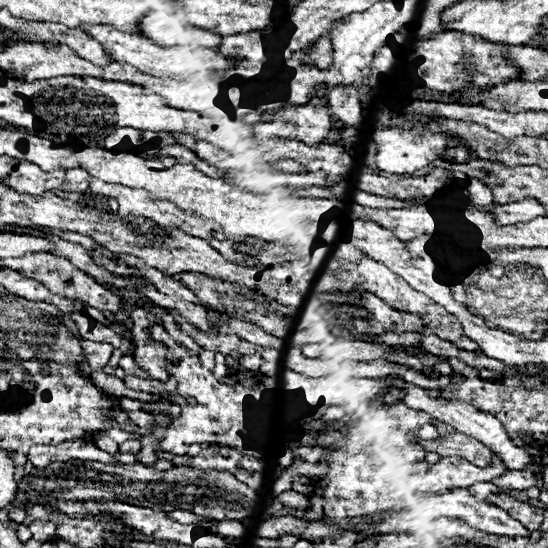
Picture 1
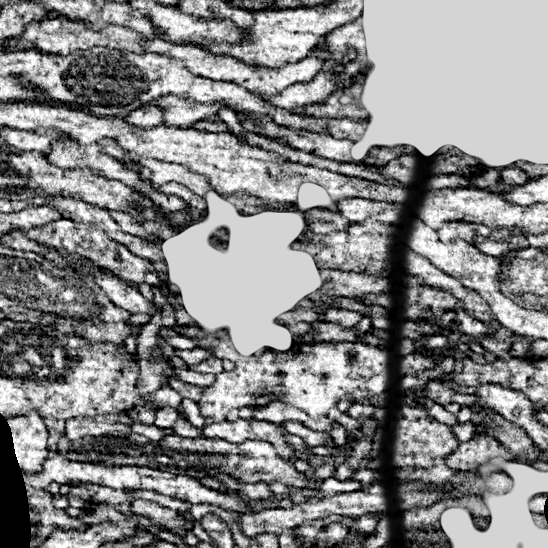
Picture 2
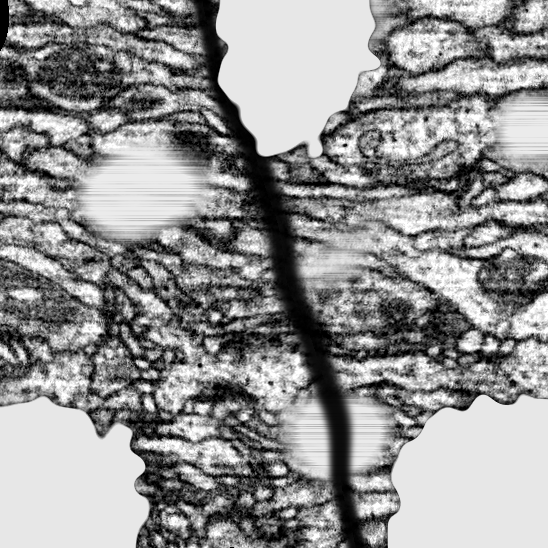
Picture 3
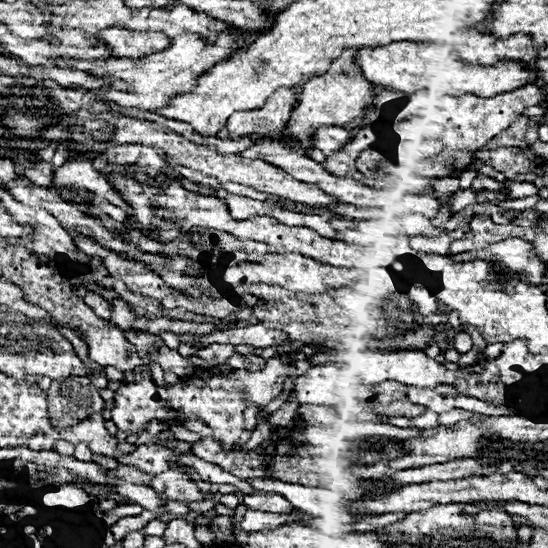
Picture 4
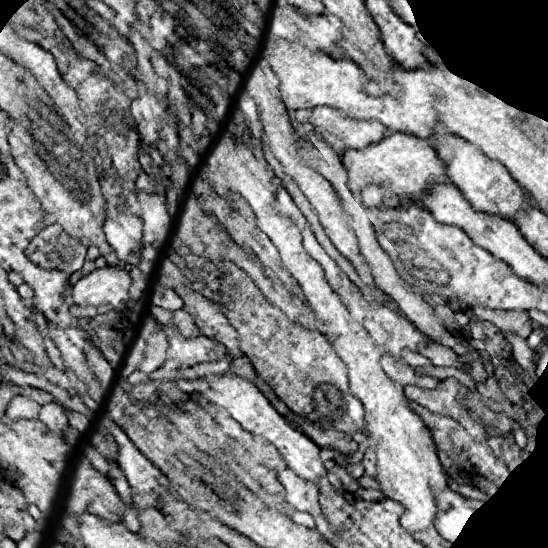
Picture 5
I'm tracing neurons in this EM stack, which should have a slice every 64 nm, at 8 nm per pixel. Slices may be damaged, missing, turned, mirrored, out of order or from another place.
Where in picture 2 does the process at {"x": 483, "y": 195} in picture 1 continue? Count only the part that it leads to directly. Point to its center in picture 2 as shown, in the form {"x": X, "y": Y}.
{"x": 512, "y": 176}

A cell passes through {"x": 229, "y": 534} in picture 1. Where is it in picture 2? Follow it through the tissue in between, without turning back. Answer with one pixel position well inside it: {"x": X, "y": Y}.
{"x": 260, "y": 492}

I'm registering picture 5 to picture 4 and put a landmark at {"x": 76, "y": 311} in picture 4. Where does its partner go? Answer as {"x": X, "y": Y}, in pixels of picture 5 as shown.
{"x": 124, "y": 184}

